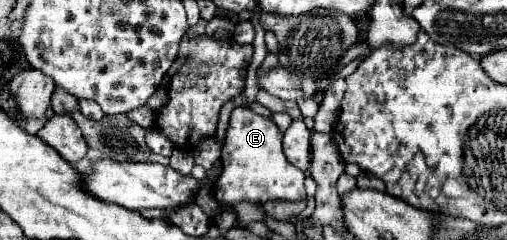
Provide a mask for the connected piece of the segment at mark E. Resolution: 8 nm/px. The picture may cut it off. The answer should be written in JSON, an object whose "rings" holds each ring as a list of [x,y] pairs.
{"rings":[[[237,106],[231,112],[229,130],[221,154],[223,172],[215,184],[215,198],[221,206],[231,208],[235,212],[235,206],[241,202],[263,206],[265,202],[273,200],[299,202],[307,198],[303,184],[305,174],[287,162],[281,138],[283,134],[271,118],[263,118],[247,106]]]}

